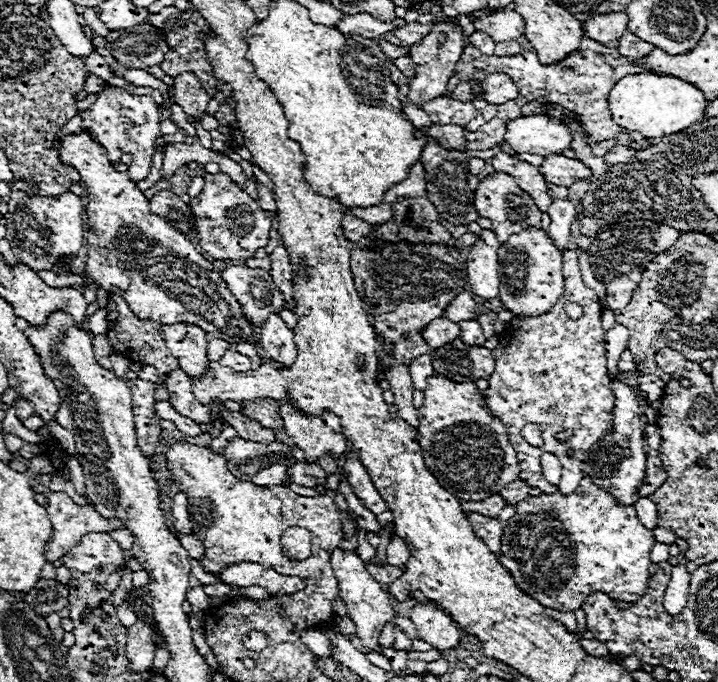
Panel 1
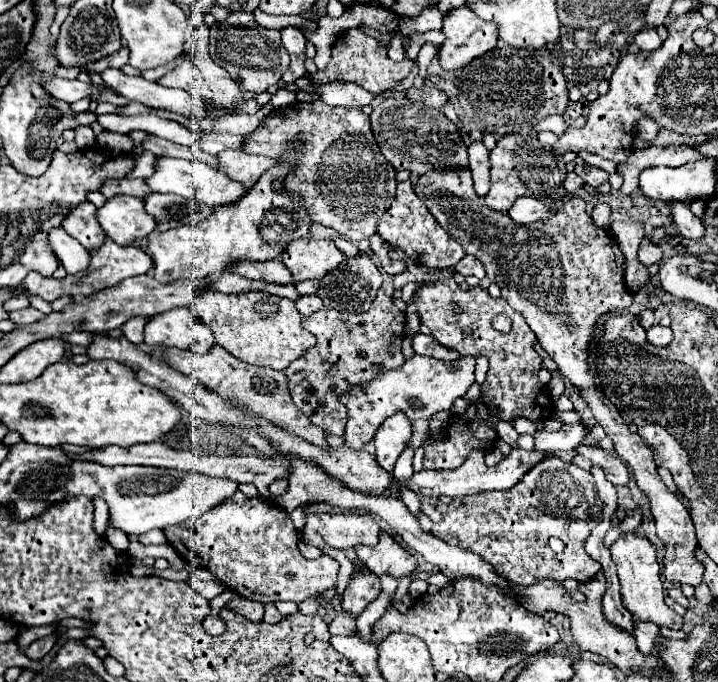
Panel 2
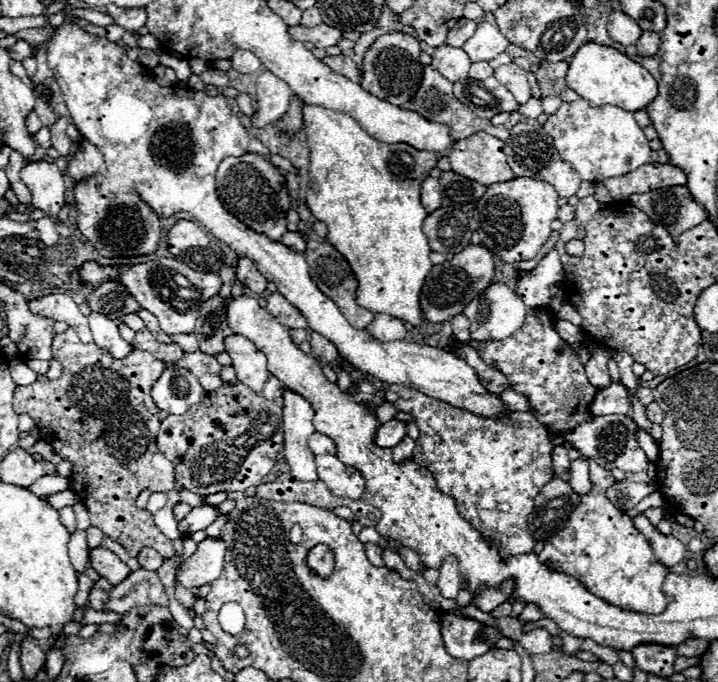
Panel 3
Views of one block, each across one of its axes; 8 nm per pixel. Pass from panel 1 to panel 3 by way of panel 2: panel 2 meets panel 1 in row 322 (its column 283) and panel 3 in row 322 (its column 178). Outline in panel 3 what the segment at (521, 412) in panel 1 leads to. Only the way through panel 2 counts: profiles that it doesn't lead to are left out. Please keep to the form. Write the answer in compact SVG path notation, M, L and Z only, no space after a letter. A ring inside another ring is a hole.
M530 310L518 332L506 340L480 342L478 354L484 362L488 362L488 366L494 366L510 380L512 390L528 398L538 422L542 422L548 430L554 428L556 434L566 434L578 424L592 420L590 402L598 390L588 382L576 352L568 348L568 344L560 352L560 344L564 344L564 340L554 330L554 322L556 316L550 310Z

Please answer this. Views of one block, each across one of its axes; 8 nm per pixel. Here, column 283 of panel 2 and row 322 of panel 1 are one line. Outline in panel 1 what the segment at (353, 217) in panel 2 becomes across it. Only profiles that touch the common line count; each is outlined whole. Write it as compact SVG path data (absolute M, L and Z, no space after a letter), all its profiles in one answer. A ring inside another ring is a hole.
M110 294L106 308L108 308L108 332L106 332L106 336L108 336L108 340L116 352L130 358L132 362L144 362L144 364L156 366L160 376L166 376L166 374L178 370L178 360L172 356L172 352L166 348L166 344L162 340L162 324L152 322L152 320L140 320L130 310L130 306L126 304L126 300L120 294Z

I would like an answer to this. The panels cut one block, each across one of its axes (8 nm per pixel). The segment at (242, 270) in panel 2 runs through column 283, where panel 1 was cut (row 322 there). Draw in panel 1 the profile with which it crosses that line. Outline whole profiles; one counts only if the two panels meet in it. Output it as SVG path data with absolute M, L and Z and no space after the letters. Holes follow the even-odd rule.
M270 314L270 318L260 326L260 348L264 350L264 356L276 362L282 362L284 366L292 366L296 360L296 344L292 330L282 322L278 314Z

